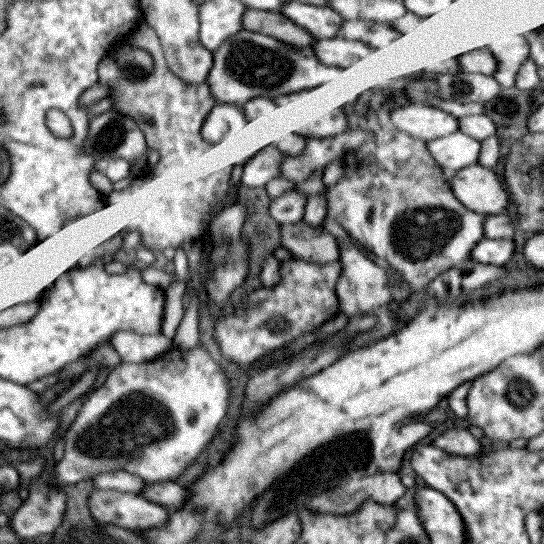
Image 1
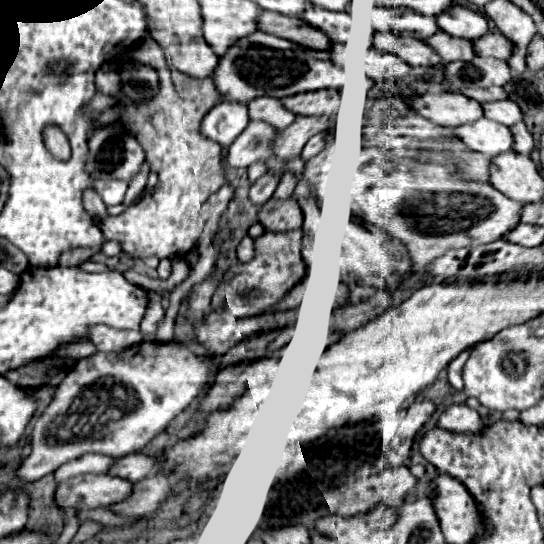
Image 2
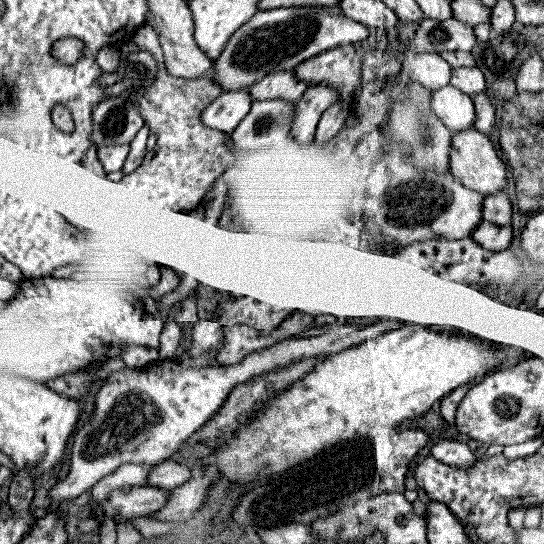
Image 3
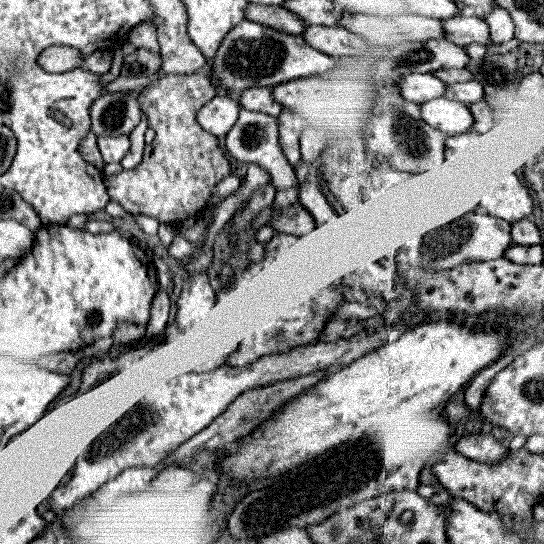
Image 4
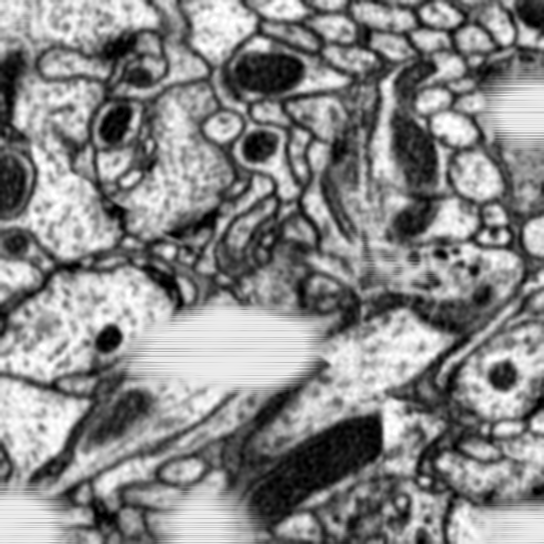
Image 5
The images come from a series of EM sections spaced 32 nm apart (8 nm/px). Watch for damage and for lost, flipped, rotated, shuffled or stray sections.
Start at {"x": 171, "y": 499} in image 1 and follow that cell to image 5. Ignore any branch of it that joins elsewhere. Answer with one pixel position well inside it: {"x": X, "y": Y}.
{"x": 185, "y": 471}

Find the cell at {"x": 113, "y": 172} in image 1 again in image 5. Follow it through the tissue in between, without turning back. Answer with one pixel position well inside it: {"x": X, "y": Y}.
{"x": 111, "y": 166}

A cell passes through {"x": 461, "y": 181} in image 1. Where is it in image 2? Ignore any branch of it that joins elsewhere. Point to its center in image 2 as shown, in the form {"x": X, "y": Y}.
{"x": 516, "y": 176}

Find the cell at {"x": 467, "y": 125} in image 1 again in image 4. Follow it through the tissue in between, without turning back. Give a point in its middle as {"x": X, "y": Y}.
{"x": 465, "y": 93}

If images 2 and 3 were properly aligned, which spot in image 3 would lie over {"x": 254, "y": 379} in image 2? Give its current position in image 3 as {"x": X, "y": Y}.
{"x": 278, "y": 411}

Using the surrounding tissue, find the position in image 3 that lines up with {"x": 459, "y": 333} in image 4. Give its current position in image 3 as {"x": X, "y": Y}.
{"x": 433, "y": 347}

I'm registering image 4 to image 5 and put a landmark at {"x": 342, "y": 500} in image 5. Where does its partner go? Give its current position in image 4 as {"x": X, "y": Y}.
{"x": 340, "y": 521}

